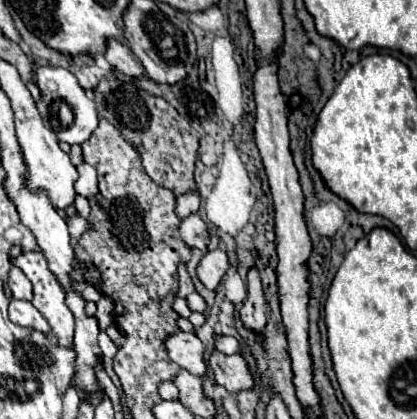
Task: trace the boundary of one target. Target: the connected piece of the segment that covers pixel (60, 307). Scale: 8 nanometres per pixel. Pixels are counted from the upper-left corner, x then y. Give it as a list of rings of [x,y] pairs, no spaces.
[[[20,253],[16,257],[16,265],[24,271],[34,287],[32,305],[52,325],[50,337],[58,339],[58,344],[62,347],[71,347],[74,315],[70,307],[66,307],[66,295],[62,295],[58,279],[54,279],[54,275],[50,275],[50,269],[46,267],[46,257],[42,253]]]

